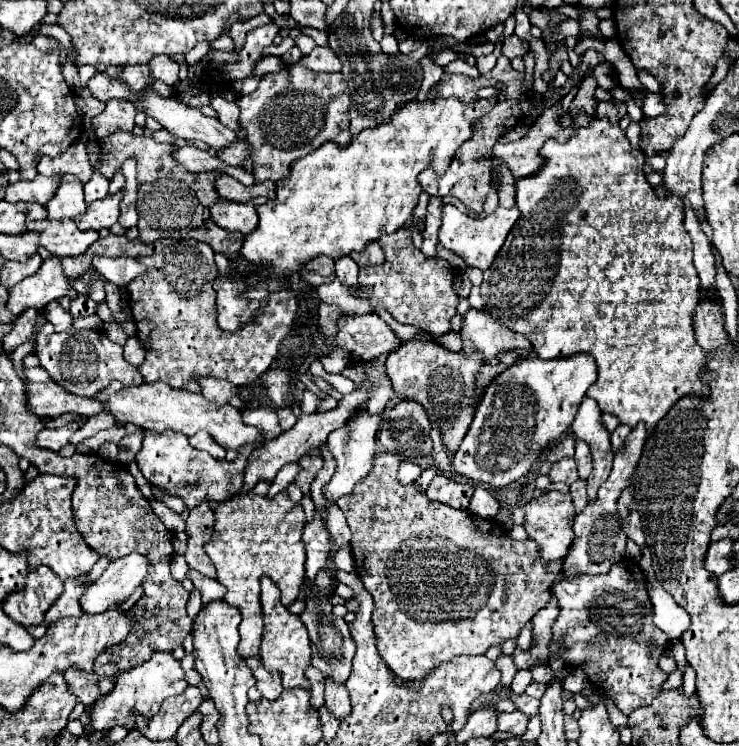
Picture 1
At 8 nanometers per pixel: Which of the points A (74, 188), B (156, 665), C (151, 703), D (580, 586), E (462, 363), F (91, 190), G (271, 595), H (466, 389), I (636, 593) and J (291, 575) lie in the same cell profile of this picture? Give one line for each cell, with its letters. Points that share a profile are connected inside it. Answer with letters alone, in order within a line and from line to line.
A
B C
D I
E H
F
G
J

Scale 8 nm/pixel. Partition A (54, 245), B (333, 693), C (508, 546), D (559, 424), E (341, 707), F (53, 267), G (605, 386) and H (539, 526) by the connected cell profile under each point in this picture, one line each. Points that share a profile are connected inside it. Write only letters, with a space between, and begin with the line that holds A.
A
B E
C
D
F
G
H

